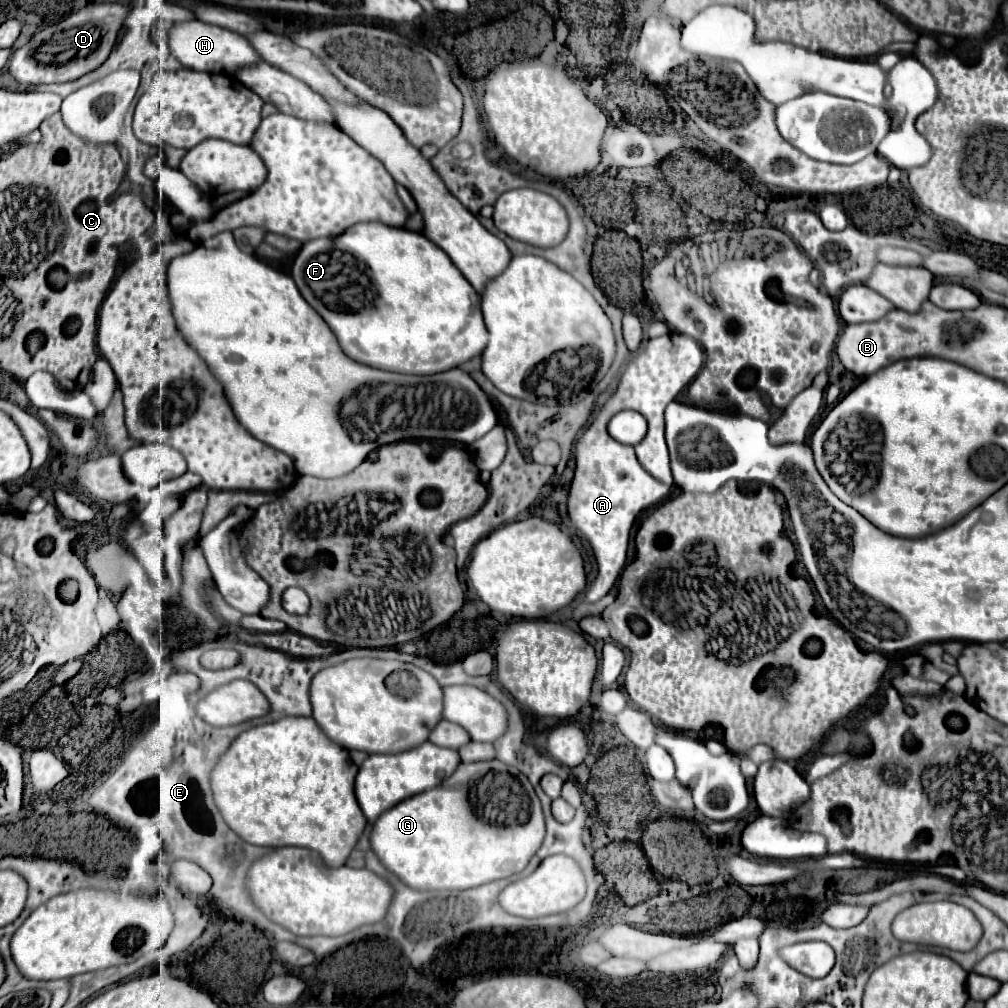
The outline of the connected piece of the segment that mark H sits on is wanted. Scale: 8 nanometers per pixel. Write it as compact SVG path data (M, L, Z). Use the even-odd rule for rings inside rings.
M197 19L191 21L179 21L169 27L167 43L171 49L171 55L187 69L207 71L207 73L229 73L233 75L243 65L251 65L253 61L261 59L257 51L247 43L247 39L235 31L223 29L219 25L201 23Z

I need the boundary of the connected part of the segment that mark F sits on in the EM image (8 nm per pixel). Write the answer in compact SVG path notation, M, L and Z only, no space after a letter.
M357 223L357 225L349 227L339 237L323 237L323 239L307 241L301 247L301 251L293 263L291 275L293 275L301 295L305 297L305 301L327 321L329 329L335 333L341 349L343 349L343 353L363 365L377 367L383 371L395 371L395 373L429 375L429 373L441 373L445 369L459 367L461 363L469 361L471 357L477 357L487 345L487 329L485 329L485 323L481 317L479 293L465 281L465 277L461 277L461 271L455 265L451 265L451 261L449 261L449 257L445 257L443 249L437 249L437 245L433 245L423 233L415 233L415 231L409 231L403 227L387 227L383 223Z

